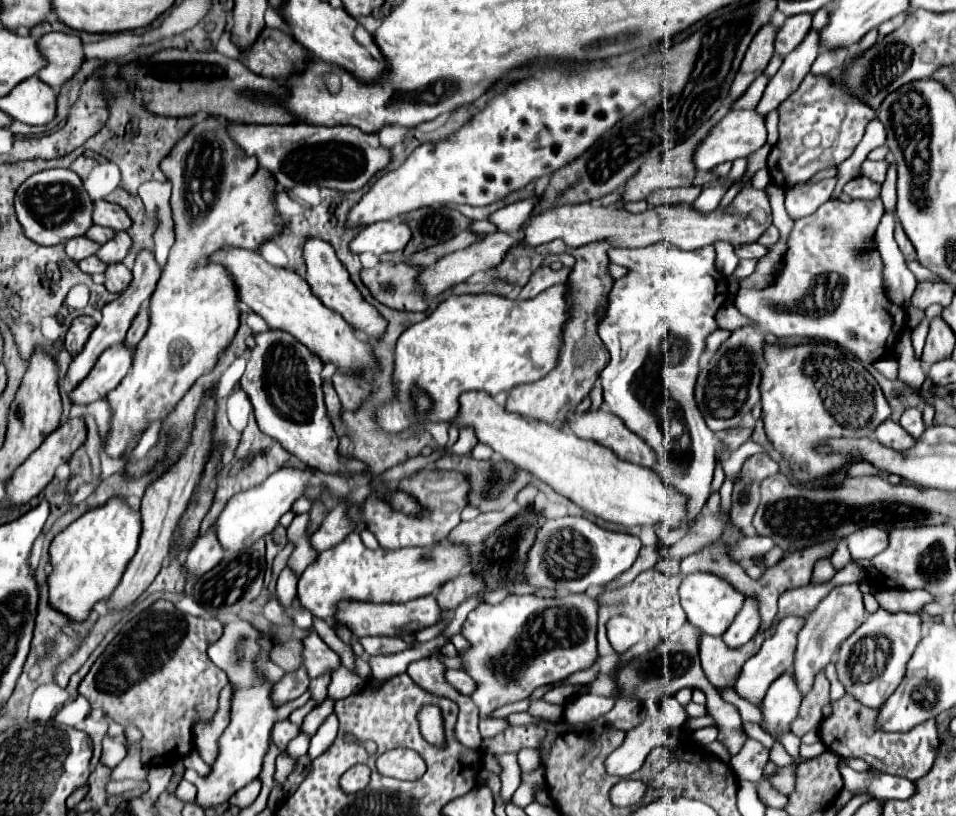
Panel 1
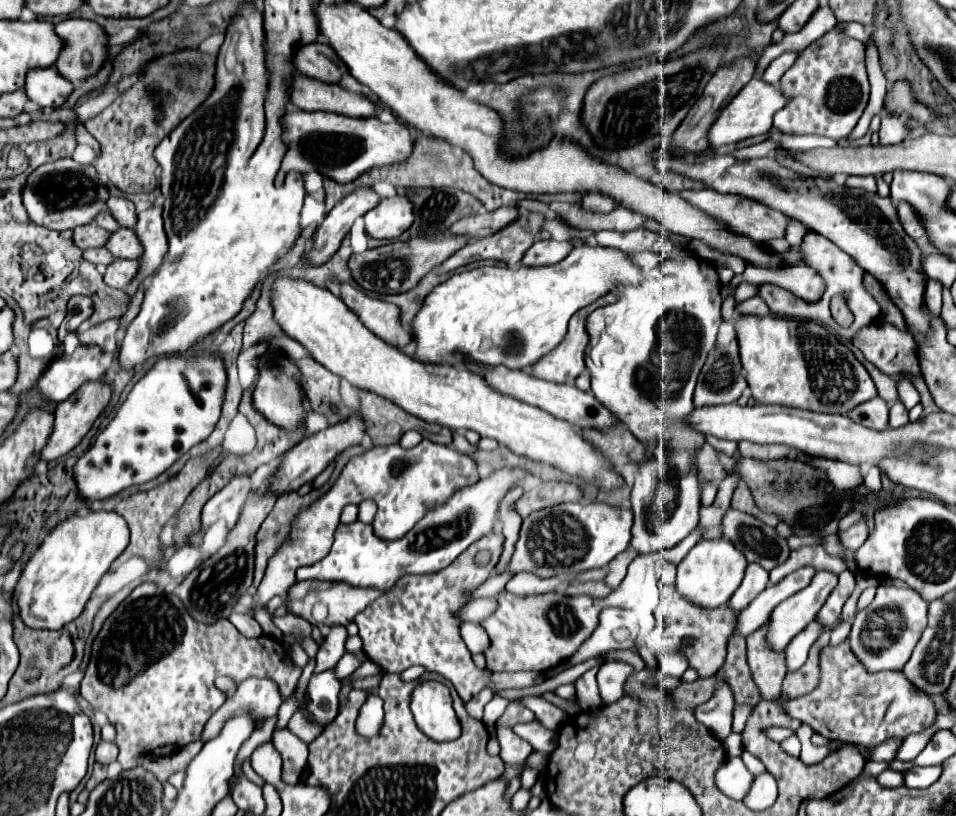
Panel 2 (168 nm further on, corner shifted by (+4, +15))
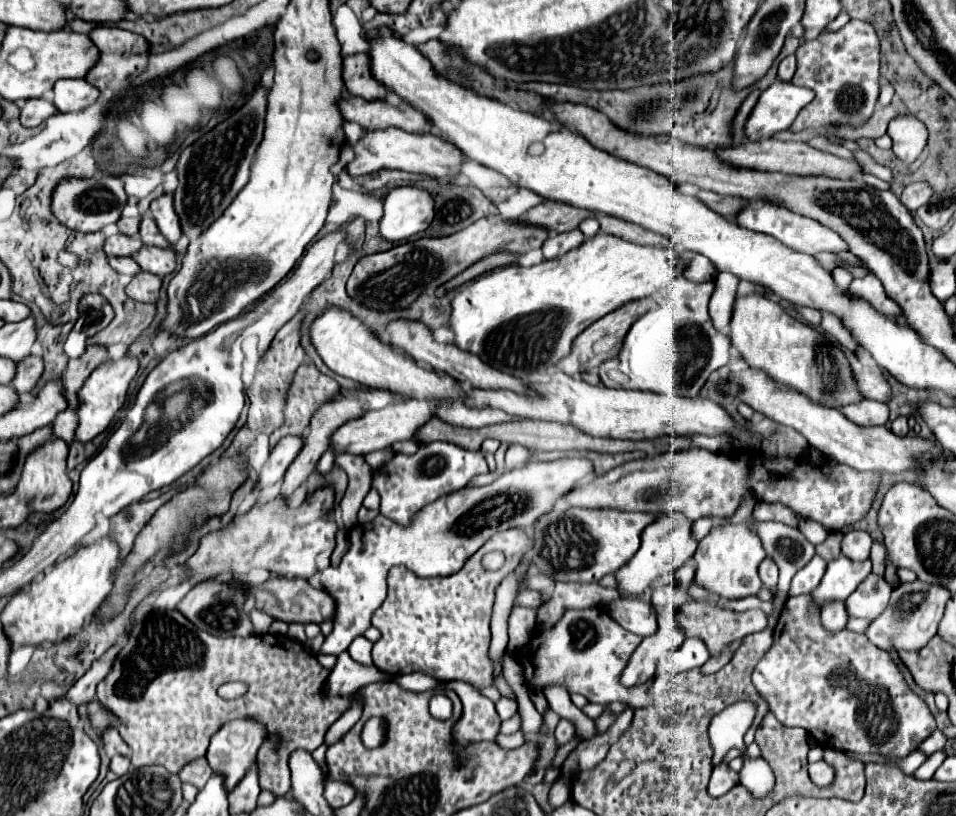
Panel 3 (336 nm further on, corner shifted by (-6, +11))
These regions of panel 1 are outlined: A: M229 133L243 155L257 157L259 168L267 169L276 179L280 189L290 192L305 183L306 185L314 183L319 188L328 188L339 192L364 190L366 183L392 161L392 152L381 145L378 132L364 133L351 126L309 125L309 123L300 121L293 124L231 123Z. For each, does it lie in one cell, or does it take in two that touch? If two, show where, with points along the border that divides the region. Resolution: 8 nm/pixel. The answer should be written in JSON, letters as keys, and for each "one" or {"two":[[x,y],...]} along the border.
{"A":"one"}

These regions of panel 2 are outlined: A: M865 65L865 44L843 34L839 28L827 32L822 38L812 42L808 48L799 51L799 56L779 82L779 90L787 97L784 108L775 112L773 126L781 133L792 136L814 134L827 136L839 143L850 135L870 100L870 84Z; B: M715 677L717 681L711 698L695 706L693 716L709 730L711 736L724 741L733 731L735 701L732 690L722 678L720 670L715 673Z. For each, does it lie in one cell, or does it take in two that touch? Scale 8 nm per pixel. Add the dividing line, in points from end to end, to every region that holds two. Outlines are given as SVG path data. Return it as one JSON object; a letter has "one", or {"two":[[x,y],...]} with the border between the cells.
{"A":"one","B":"one"}

